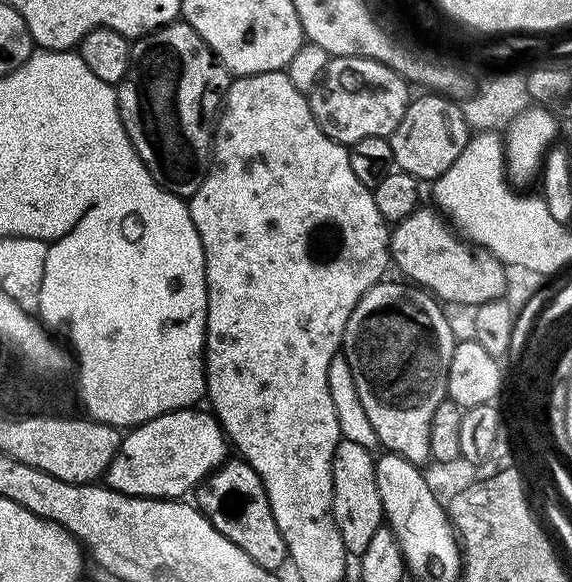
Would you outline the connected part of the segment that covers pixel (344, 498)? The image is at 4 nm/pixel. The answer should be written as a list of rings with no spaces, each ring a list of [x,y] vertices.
[[[342,439],[336,445],[336,453],[332,461],[332,481],[334,482],[334,500],[332,509],[334,510],[334,520],[336,529],[344,541],[344,549],[351,556],[361,556],[365,549],[368,548],[368,541],[375,536],[376,531],[384,526],[384,512],[382,502],[380,501],[380,489],[376,485],[376,469],[374,464],[375,456],[364,445],[356,445],[356,441]]]

